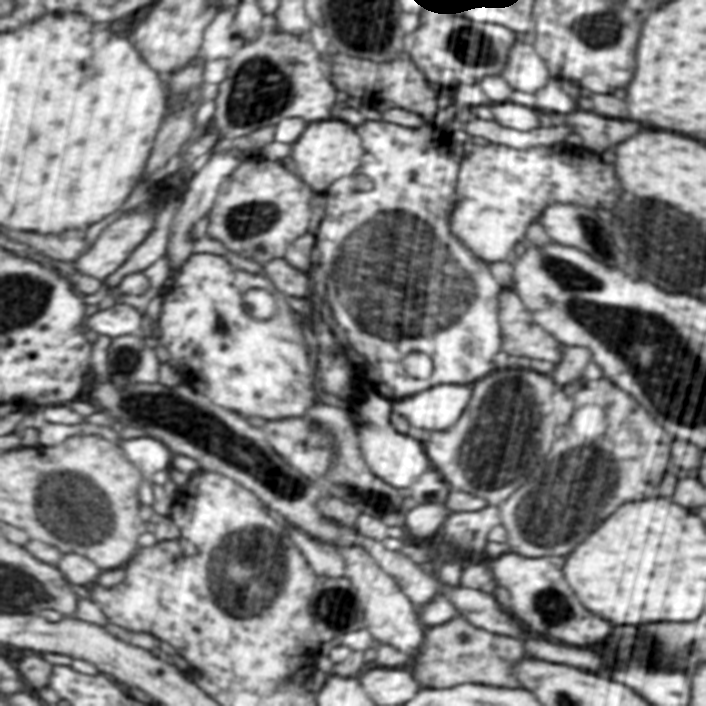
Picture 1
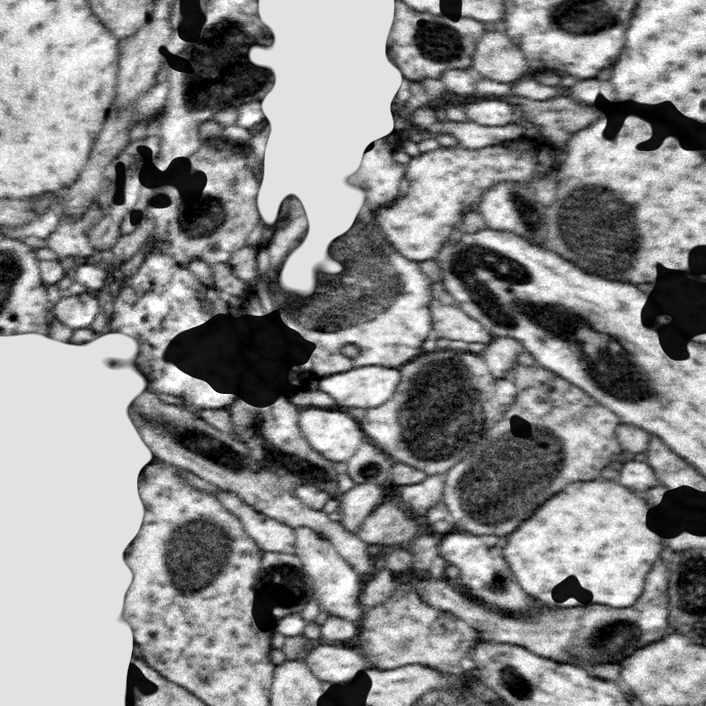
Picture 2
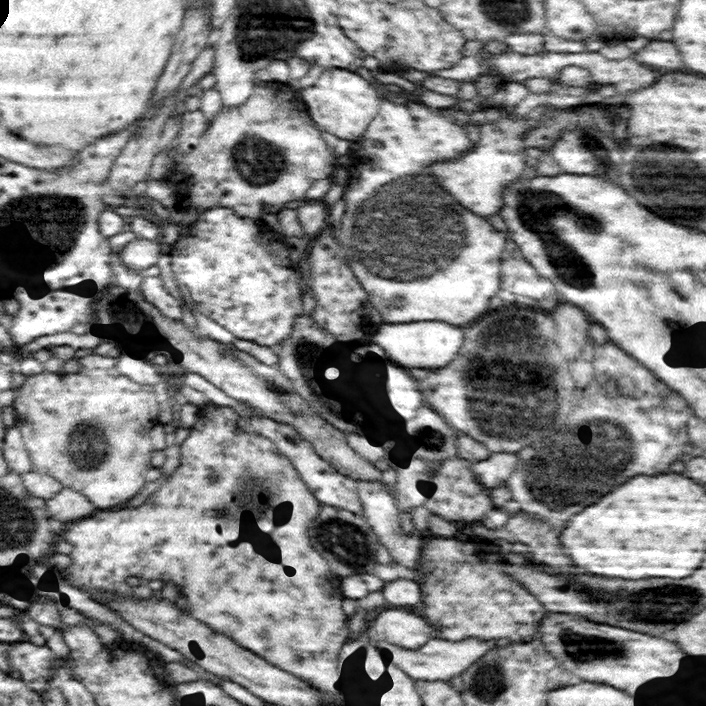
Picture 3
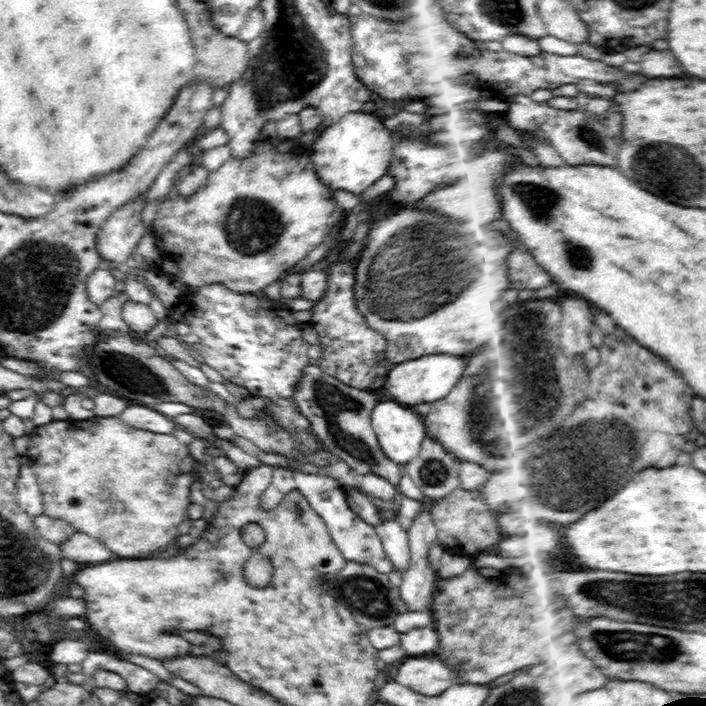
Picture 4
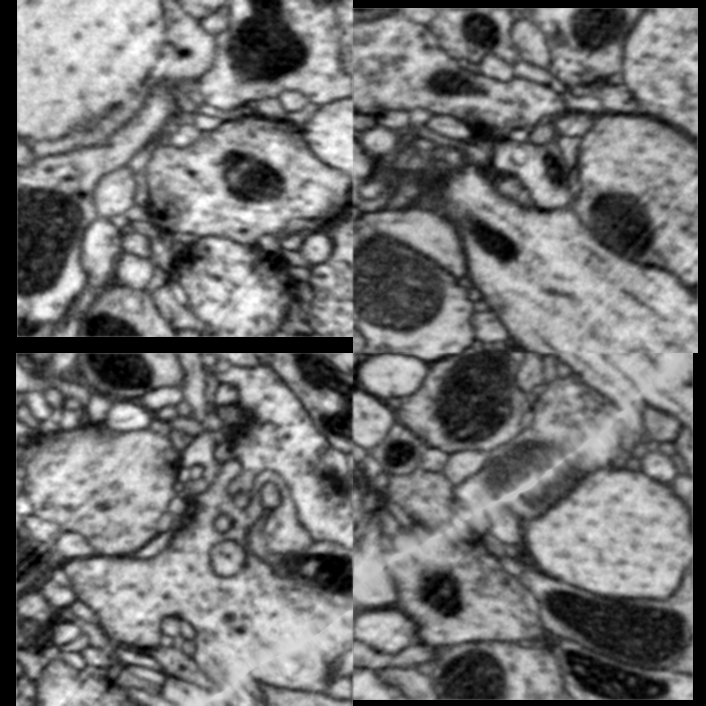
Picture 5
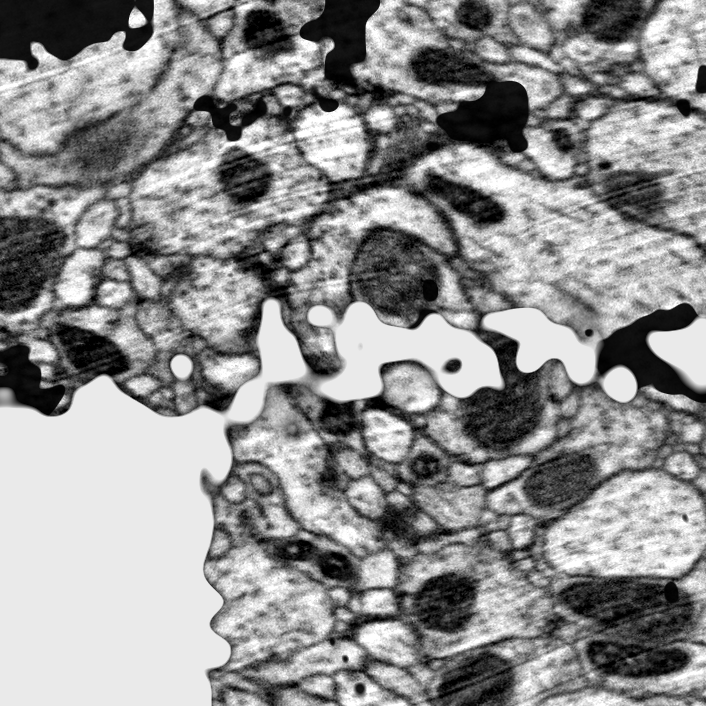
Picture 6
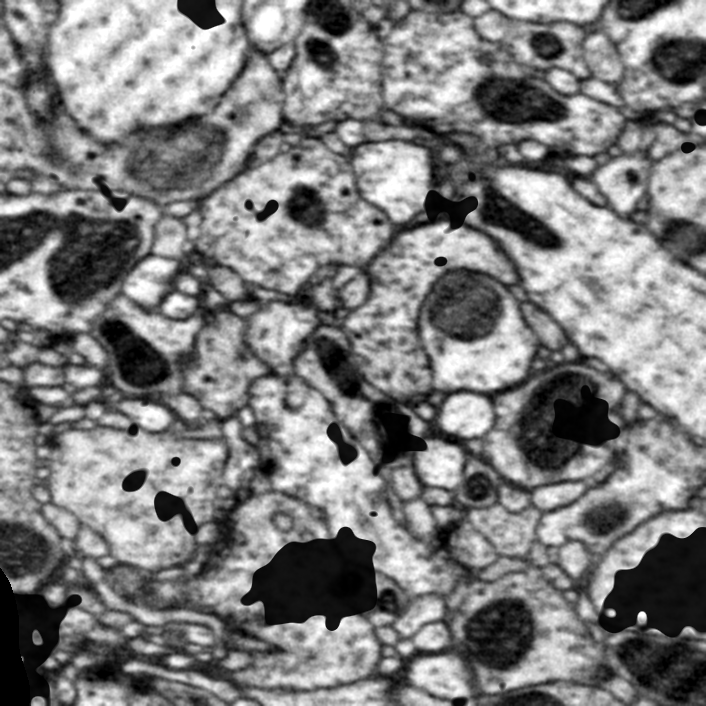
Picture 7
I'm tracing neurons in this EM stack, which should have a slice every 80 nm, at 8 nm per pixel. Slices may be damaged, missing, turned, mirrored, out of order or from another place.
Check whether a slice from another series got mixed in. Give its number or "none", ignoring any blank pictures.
none

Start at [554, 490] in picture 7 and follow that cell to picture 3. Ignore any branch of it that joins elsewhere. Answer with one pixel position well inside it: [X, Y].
[494, 473]

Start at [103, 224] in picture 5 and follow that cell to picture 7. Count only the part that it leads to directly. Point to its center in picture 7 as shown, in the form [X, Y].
[146, 285]

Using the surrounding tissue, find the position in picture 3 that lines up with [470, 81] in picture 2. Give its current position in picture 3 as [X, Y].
[541, 43]

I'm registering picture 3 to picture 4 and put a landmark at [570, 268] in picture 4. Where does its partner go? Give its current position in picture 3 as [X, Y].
[562, 280]

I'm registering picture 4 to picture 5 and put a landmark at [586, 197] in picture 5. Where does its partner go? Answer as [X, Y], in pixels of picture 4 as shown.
[625, 149]

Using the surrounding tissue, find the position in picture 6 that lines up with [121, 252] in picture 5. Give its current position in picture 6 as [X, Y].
[100, 277]

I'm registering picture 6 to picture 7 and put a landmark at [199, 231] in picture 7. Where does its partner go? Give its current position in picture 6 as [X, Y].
[125, 220]

